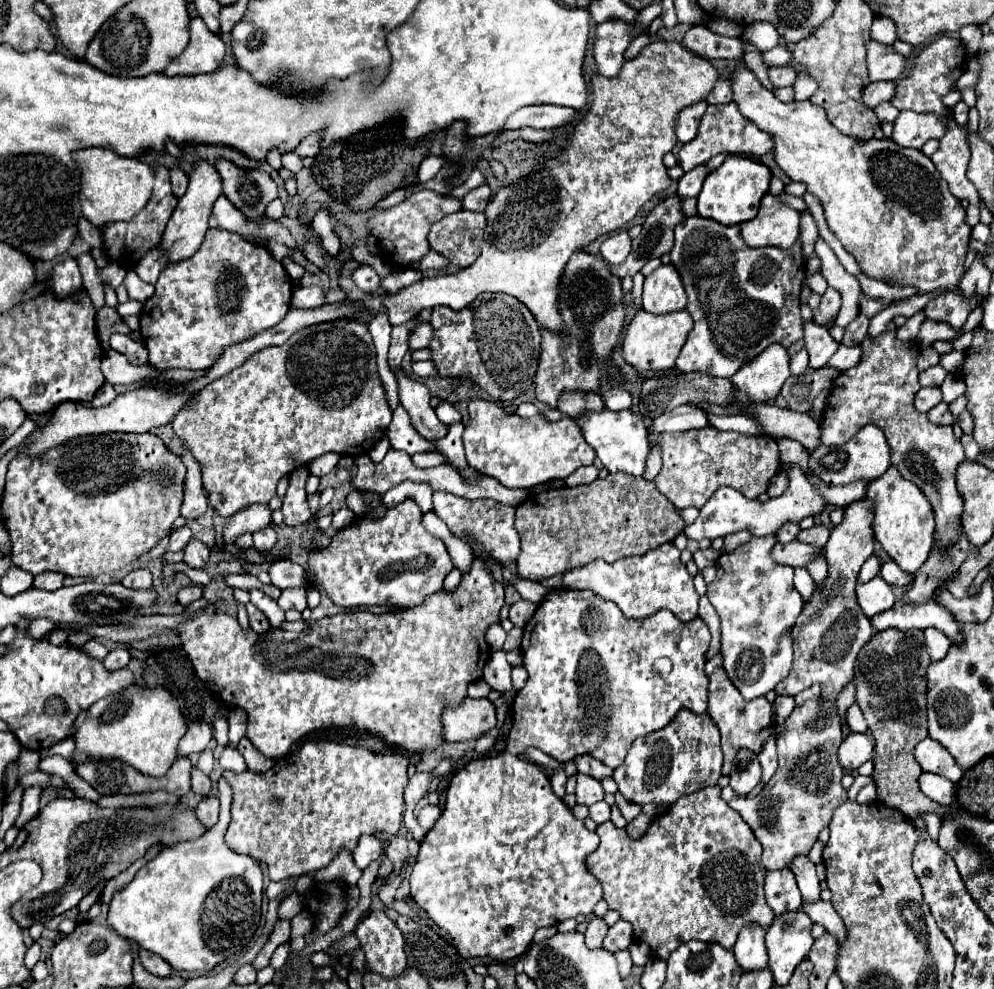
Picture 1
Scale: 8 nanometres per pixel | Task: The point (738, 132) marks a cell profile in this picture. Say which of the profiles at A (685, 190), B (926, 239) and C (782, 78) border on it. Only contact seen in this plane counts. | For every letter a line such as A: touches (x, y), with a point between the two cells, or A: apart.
A: touches (696, 166)
B: touches (754, 124)
C: apart

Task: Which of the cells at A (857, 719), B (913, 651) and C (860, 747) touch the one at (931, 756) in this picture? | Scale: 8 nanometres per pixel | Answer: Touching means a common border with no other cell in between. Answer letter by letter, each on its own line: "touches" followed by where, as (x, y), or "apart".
A: apart
B: touches (915, 757)
C: apart

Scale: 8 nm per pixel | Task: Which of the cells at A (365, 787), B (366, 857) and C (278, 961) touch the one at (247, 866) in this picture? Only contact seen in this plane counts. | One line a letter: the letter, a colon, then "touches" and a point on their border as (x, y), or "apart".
A: touches (229, 824)
B: apart
C: apart

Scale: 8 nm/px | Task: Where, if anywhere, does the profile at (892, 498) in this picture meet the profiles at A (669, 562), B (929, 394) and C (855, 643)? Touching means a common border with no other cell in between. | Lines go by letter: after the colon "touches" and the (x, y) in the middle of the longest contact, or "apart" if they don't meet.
A: apart
B: apart
C: touches (872, 515)

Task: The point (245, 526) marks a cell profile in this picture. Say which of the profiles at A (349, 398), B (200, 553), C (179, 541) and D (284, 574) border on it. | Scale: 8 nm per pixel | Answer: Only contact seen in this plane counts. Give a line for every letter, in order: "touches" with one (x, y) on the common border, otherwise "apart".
A: touches (247, 507)
B: apart
C: apart
D: apart

